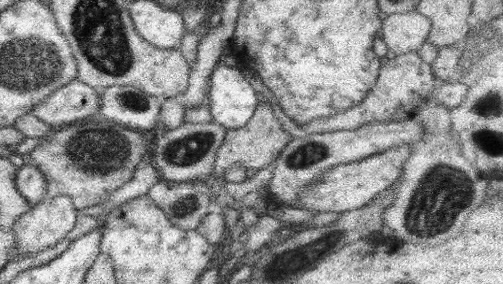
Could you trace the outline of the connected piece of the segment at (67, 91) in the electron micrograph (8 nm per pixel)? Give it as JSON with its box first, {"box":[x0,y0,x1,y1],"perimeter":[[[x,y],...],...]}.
{"box":[30,80,100,127],"perimeter":[[[72,80],[56,89],[31,107],[30,115],[53,127],[86,121],[90,115],[97,115],[100,108],[96,88],[85,84]]]}

